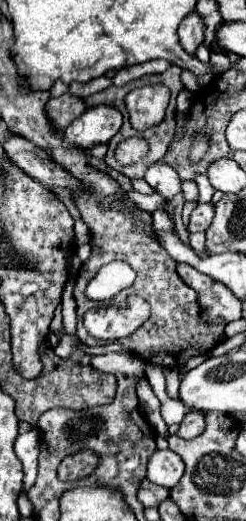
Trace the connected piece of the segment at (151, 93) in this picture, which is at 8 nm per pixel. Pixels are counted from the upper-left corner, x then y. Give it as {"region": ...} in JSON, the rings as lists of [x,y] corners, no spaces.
{"region":[[[163,84],[145,86],[125,96],[129,120],[135,130],[147,130],[163,122],[169,104],[169,90]]]}

